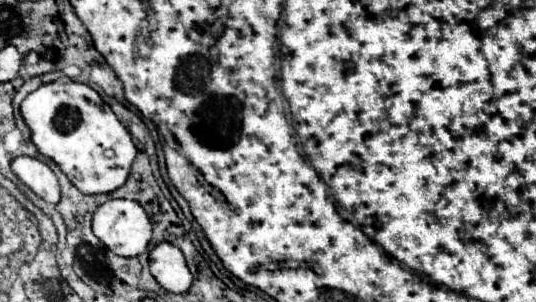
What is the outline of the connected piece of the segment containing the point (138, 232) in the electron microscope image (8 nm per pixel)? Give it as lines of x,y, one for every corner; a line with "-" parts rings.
110,199
96,209
92,231
112,253
120,257
136,257
148,249
148,243
152,239
152,221
140,203
128,199

